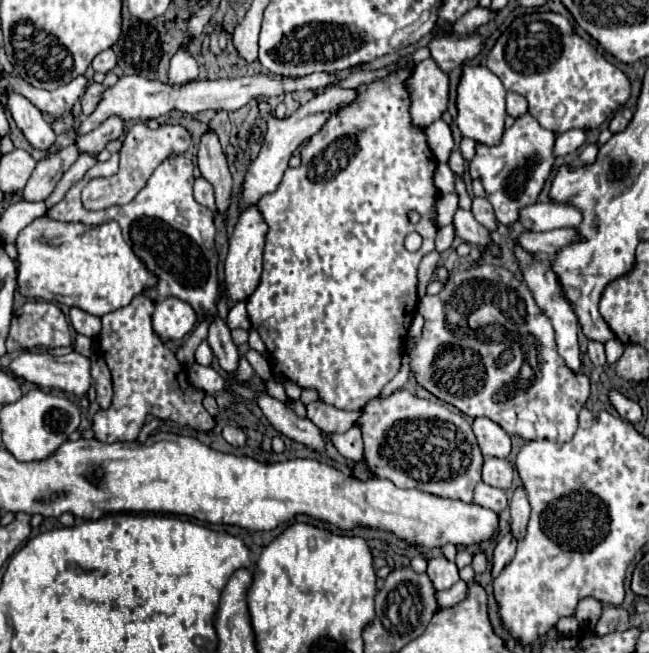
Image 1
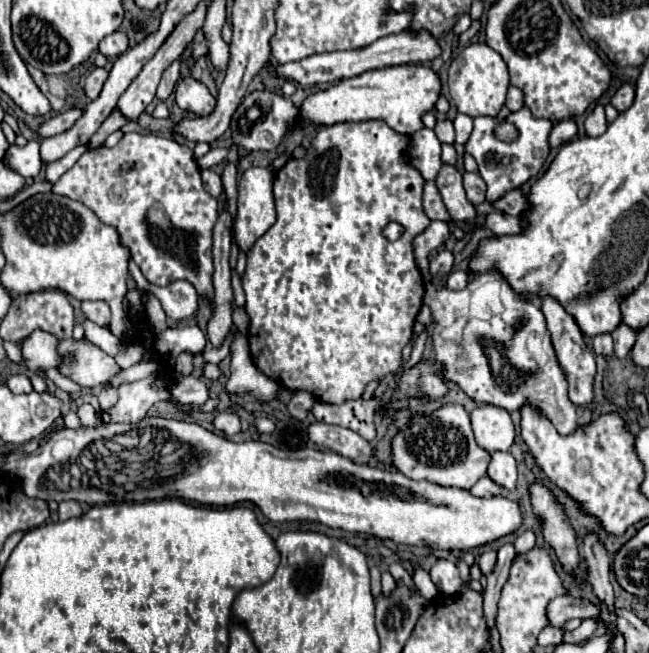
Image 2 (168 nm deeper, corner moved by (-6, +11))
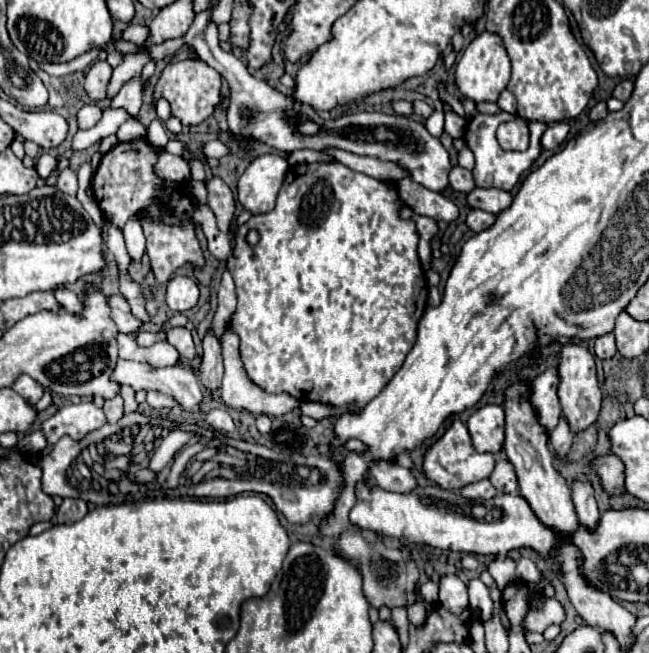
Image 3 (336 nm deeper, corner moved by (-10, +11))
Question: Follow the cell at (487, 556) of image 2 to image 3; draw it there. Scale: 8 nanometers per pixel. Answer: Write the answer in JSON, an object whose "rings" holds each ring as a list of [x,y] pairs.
{"rings":[[[498,557],[490,563],[488,573],[494,577],[500,591],[504,591],[516,579],[516,563],[510,557]]]}

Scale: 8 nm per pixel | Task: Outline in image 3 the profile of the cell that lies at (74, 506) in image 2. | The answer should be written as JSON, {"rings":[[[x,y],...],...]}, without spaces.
{"rings":[[[64,499],[64,503],[56,511],[56,521],[70,525],[82,519],[88,513],[88,505],[82,499]]]}

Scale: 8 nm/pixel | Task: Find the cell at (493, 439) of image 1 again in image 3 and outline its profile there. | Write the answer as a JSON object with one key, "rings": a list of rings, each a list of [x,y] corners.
{"rings":[[[486,405],[474,411],[466,423],[472,445],[478,453],[500,453],[504,441],[504,411],[498,405]]]}

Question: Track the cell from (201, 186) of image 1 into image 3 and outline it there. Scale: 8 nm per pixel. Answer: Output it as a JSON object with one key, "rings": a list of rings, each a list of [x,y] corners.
{"rings":[[[212,177],[208,183],[208,207],[214,211],[216,215],[216,223],[220,231],[228,231],[230,223],[234,219],[234,211],[236,211],[236,201],[234,201],[234,193],[232,189],[218,177]]]}

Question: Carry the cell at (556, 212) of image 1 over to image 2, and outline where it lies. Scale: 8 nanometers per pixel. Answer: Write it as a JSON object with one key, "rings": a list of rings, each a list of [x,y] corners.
{"rings":[[[516,189],[516,191],[506,193],[506,197],[500,197],[494,203],[494,207],[504,211],[504,213],[508,213],[508,215],[522,215],[524,211],[530,211],[530,201],[528,201],[526,193]]]}

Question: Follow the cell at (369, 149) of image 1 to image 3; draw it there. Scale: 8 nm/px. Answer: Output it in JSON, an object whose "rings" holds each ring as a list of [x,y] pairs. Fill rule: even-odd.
{"rings":[[[304,163],[304,165],[290,167],[282,183],[282,189],[278,193],[276,207],[270,213],[264,213],[264,217],[250,217],[244,225],[236,229],[234,251],[232,257],[228,259],[228,271],[232,273],[236,285],[238,303],[236,303],[236,311],[230,317],[228,327],[240,337],[240,357],[244,363],[244,371],[260,389],[264,389],[266,393],[290,393],[298,401],[318,401],[334,407],[346,407],[354,403],[358,407],[364,407],[384,389],[384,385],[402,367],[406,353],[414,347],[416,341],[416,325],[426,309],[428,287],[416,251],[418,249],[416,225],[412,219],[400,219],[398,215],[400,205],[402,201],[392,183],[372,179],[364,173],[344,167],[342,163]],[[252,227],[260,231],[260,241],[256,247],[250,247],[244,241],[248,229]]]}

